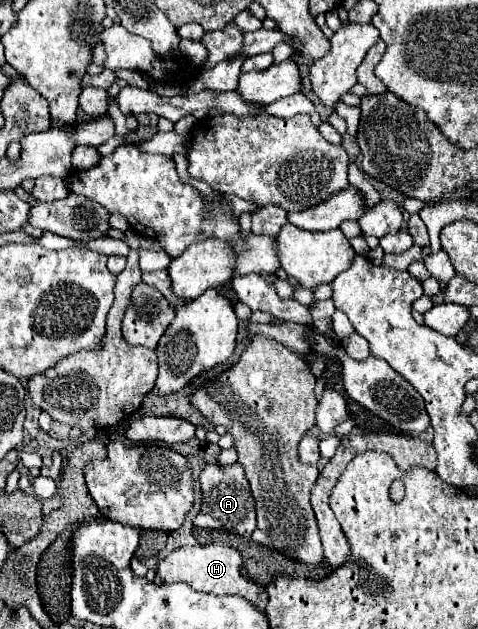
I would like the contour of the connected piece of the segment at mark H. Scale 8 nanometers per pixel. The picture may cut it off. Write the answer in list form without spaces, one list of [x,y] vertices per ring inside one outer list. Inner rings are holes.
[[[209,544],[209,546],[181,546],[173,550],[167,558],[163,558],[157,566],[157,574],[163,578],[165,584],[171,582],[187,582],[191,588],[199,588],[203,592],[211,594],[237,594],[249,598],[257,608],[265,610],[265,588],[249,582],[241,576],[241,556],[235,548],[231,546],[219,546],[219,544]]]

